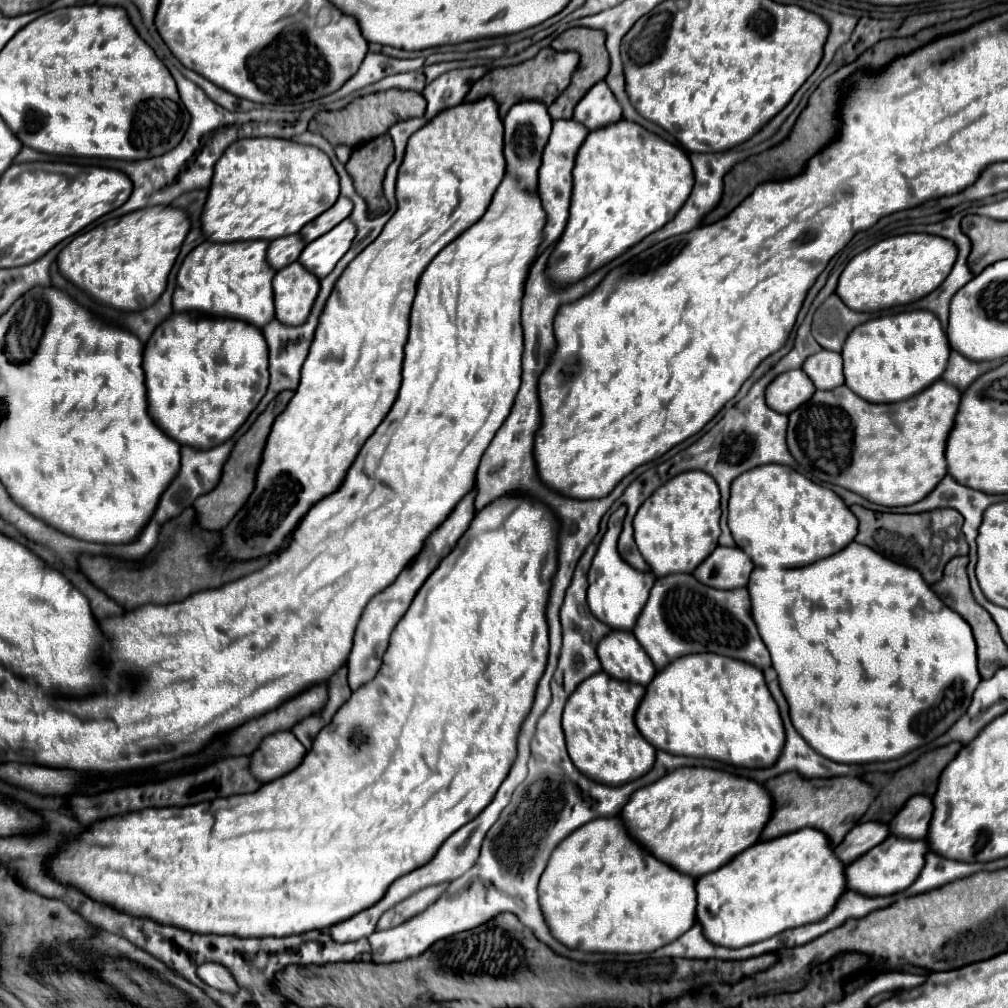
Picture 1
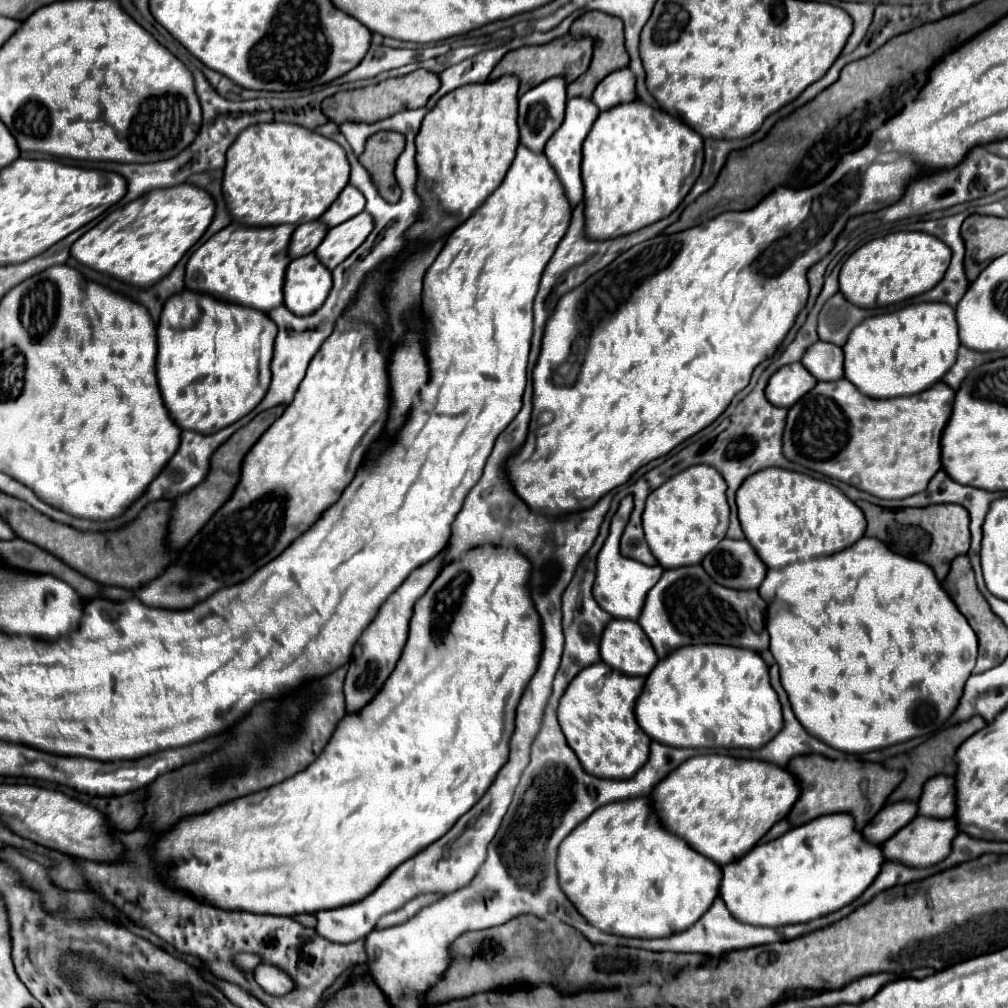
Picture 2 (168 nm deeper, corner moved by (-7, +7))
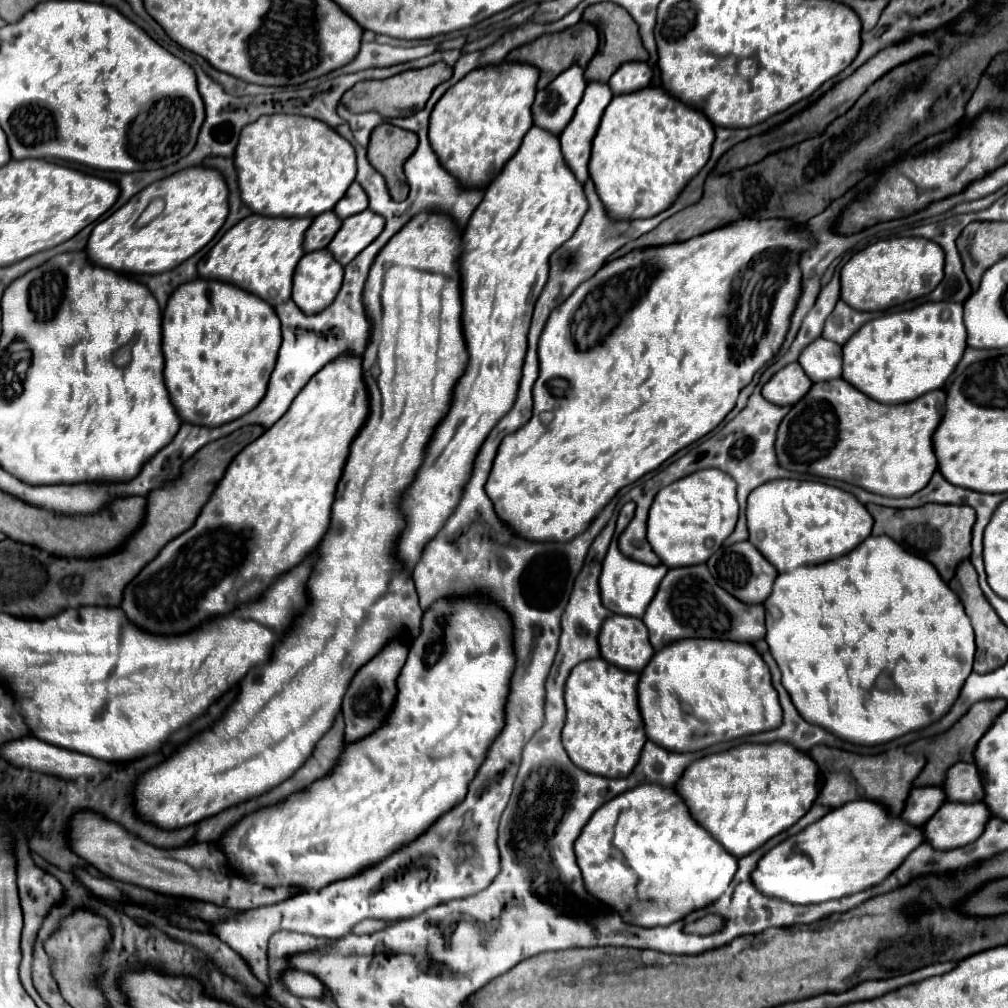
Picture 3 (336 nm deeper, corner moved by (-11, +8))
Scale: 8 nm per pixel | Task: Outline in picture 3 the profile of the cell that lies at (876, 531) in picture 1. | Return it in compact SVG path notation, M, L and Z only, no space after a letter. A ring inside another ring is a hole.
M867 504L867 510L871 512L871 516L875 518L875 526L873 526L873 534L887 534L889 538L897 540L897 544L905 550L911 550L915 556L927 560L927 562L943 562L945 558L949 558L951 562L955 562L953 566L953 574L955 568L961 560L969 558L971 554L971 528L975 522L975 512L969 506L945 506L945 504L925 504L921 508L909 508L909 510L895 510L895 508L885 508L885 506L875 506L875 504Z

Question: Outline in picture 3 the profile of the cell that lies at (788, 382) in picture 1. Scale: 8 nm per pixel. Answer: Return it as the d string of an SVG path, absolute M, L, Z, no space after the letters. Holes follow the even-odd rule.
M799 362L787 364L781 368L765 386L763 386L763 396L765 400L777 404L777 406L793 406L809 388L813 386L811 378L803 372Z

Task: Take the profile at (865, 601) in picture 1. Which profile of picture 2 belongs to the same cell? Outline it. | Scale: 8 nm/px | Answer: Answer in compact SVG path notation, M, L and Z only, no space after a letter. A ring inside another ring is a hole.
M861 537L855 545L835 555L793 563L783 569L769 569L765 581L759 587L759 593L767 601L767 631L769 631L769 637L773 637L771 645L773 645L773 657L779 665L781 685L789 695L789 701L793 705L793 711L797 713L797 719L801 721L801 725L805 725L805 729L809 729L809 733L813 733L813 737L845 753L867 753L867 751L895 745L895 743L909 741L919 735L935 733L943 727L943 723L955 711L963 695L963 685L969 679L977 661L977 637L969 627L969 623L965 621L965 617L955 607L955 603L941 589L929 565L891 553L889 549L883 547L879 539Z

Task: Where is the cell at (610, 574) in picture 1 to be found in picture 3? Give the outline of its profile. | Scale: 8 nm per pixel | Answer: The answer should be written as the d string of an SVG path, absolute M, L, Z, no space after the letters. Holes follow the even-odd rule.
M621 510L619 512L619 518L617 518L617 528L615 528L615 534L613 534L613 540L611 540L611 546L607 550L607 556L603 560L603 572L599 576L599 588L601 588L601 600L605 604L605 608L609 608L613 614L621 614L621 616L635 616L635 618L641 618L645 608L649 606L649 600L653 598L653 594L657 592L657 584L663 580L665 572L669 570L665 564L659 564L659 566L649 566L649 564L643 564L643 562L637 562L637 560L631 560L627 556L623 556L617 548L617 538L619 534L625 530L627 522L631 520L631 510Z

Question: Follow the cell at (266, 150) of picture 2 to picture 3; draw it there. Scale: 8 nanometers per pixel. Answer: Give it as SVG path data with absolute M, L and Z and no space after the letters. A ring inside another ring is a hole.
M273 114L245 126L235 150L241 200L261 216L315 218L345 196L355 180L355 150L331 126L315 118Z

